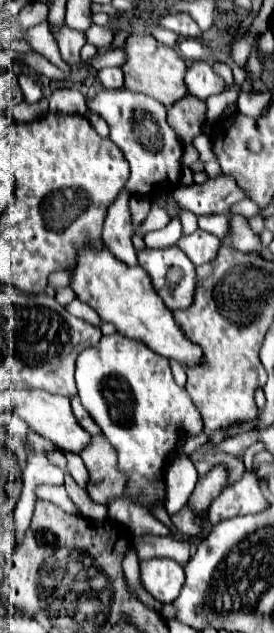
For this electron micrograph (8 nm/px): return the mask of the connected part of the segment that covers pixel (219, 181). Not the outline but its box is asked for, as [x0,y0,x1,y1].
[173,178,245,216]

